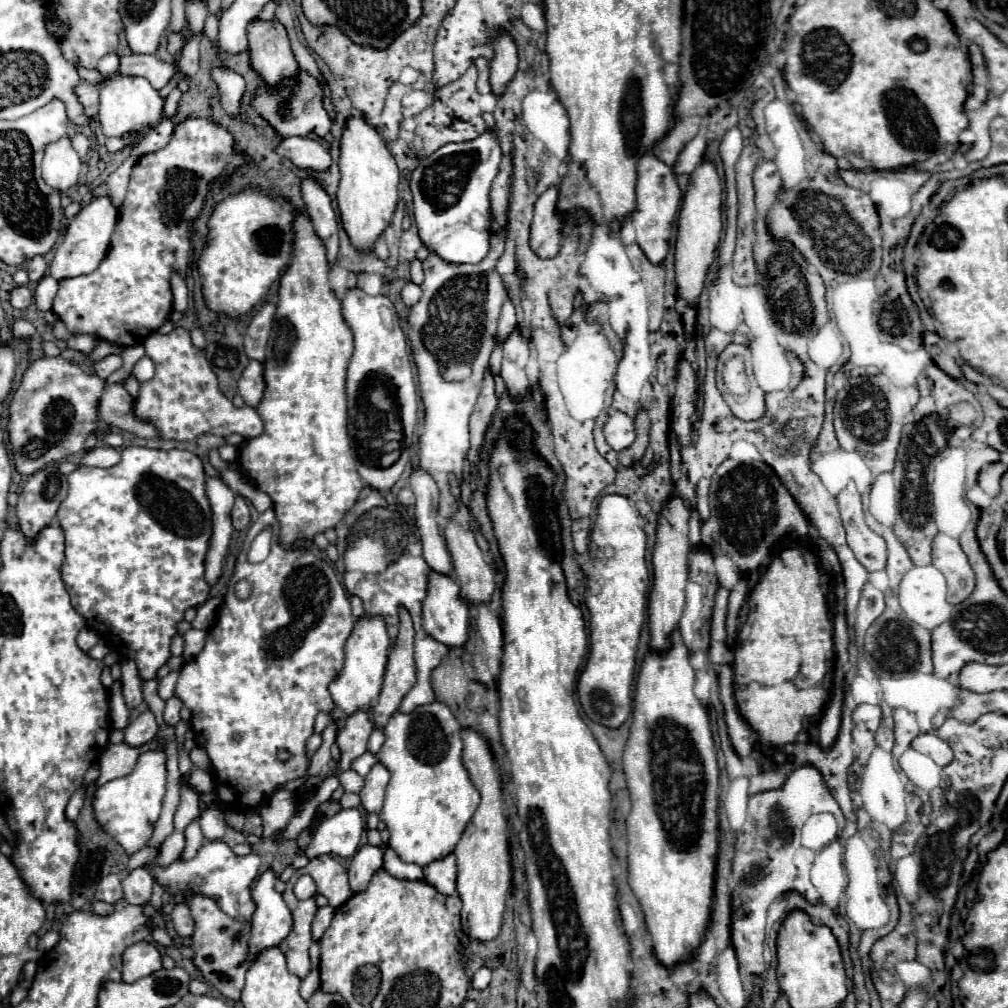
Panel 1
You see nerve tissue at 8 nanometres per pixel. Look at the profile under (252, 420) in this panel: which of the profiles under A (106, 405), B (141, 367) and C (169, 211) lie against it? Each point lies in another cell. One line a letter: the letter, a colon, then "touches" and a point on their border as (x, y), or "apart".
A: touches (145, 420)
B: touches (154, 369)
C: touches (148, 336)

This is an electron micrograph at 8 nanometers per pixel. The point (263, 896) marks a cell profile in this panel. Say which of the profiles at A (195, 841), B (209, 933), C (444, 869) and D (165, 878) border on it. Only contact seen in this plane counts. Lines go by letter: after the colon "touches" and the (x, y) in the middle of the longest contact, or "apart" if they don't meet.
A: apart
B: touches (248, 940)
C: apart
D: touches (252, 898)

